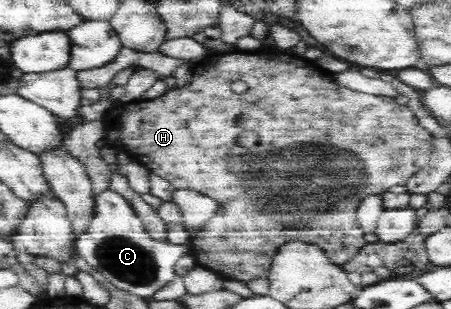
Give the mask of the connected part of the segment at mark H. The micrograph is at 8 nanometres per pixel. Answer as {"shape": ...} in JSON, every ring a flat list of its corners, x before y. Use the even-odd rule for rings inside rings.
{"shape":[[227,54,227,56,219,58,219,62,215,62,215,64,213,64,213,60,209,64,209,58,213,57,206,56,205,58,207,58,205,62,199,63,203,66,203,70,195,72,195,76,193,76,189,86,185,86,185,88,177,86,177,90,171,90,171,92,166,92,164,95,154,99,133,100,128,103,121,101,112,105,112,108,106,112,102,119,106,126,104,136,106,143,126,152,129,156,133,156,139,164,149,167,153,174,168,180,176,190,198,191,200,194,209,196,219,202,221,205,219,212,214,214,213,218,202,229,196,231,196,235,191,239,189,245,193,248,194,258,197,258,199,265,201,267,207,266,207,269,221,274,222,278,239,280,239,282,245,282,246,284,255,279,268,278,268,272,272,267,273,259,278,255,279,249,293,241,319,247,323,255,327,256,327,259,333,264,340,266,347,264,367,244,367,240,365,240,367,231,361,227,360,220,358,219,358,208,362,200,370,194,383,194,393,186,406,185,410,177,418,177,425,173,428,164,431,162,433,134,427,132,417,122,417,118,415,118,415,114,411,114,409,106,401,106,401,104,397,104,389,96,373,96,373,94,353,92,353,90,341,86,339,82,335,82,333,78,329,78,325,74,317,74,311,66,295,68,295,66,289,66,289,64,281,62,281,60,263,58,261,54],[237,80,245,82,249,86,249,90,243,92,243,94,235,94,231,90,231,84,237,82],[245,130,257,130,261,134,261,144,257,144,255,148,249,148,249,150,243,152,243,148,235,146,235,138,237,138,239,132,245,132],[280,160,286,164,279,164,279,168,287,168,287,176,283,176,283,180,285,180,283,196,279,196,279,168,269,168,267,166,267,164,279,162],[233,168,255,168,255,170,249,172,249,178,241,178,241,172,237,172,237,174,231,172]]}

